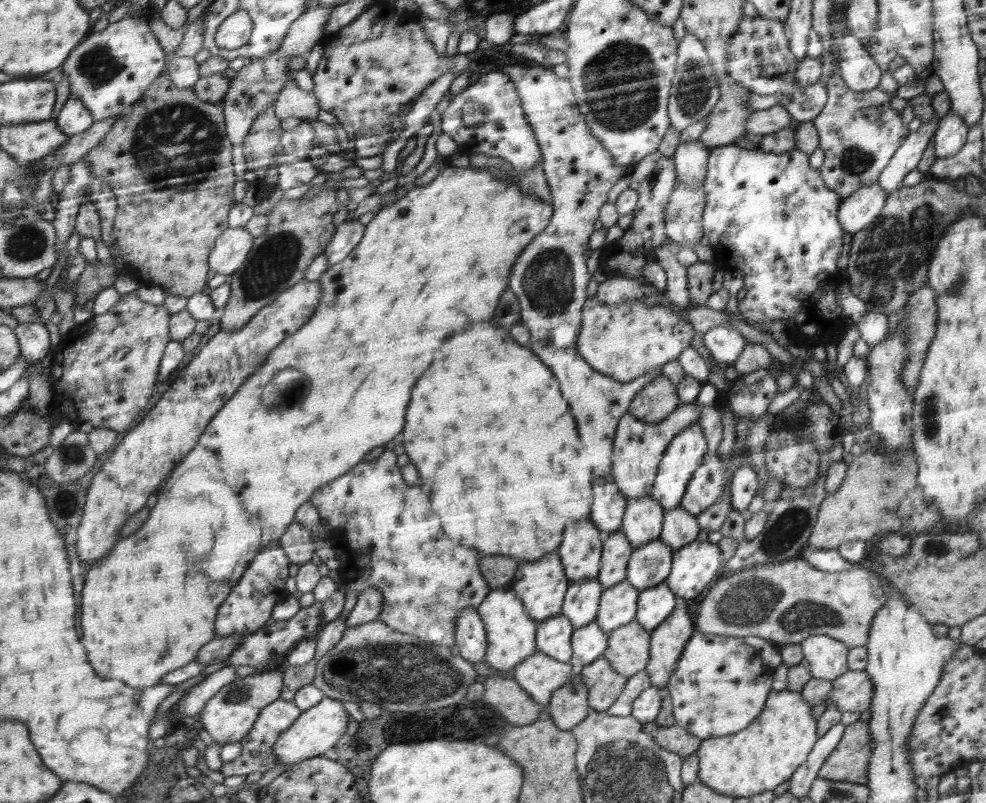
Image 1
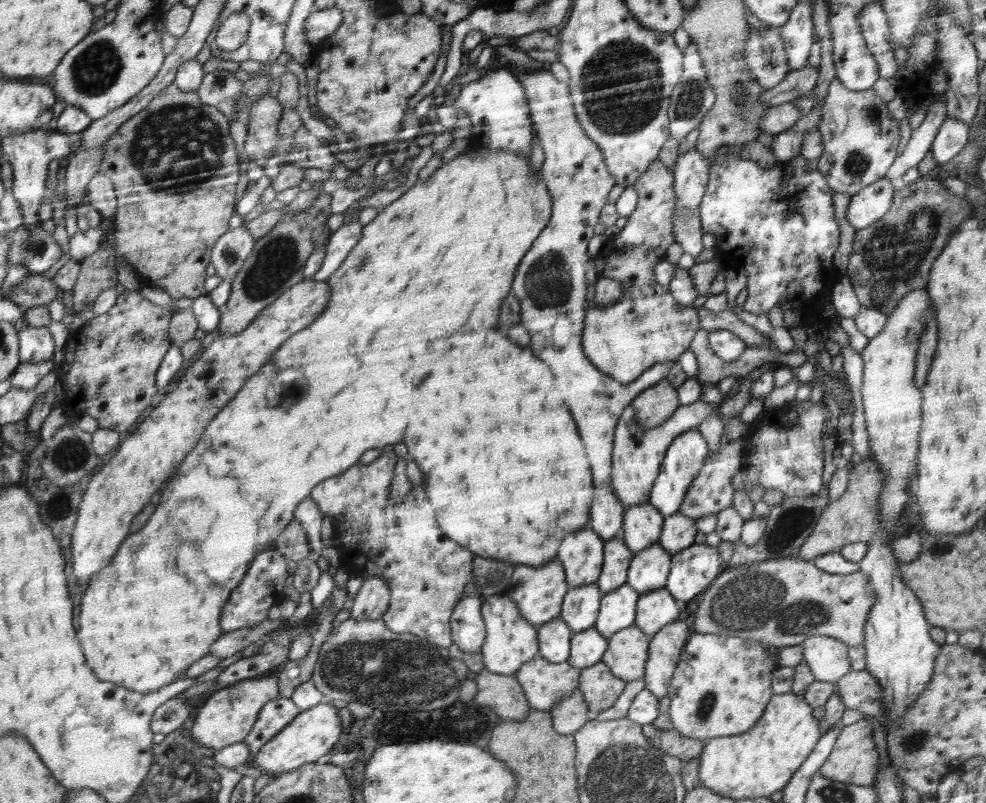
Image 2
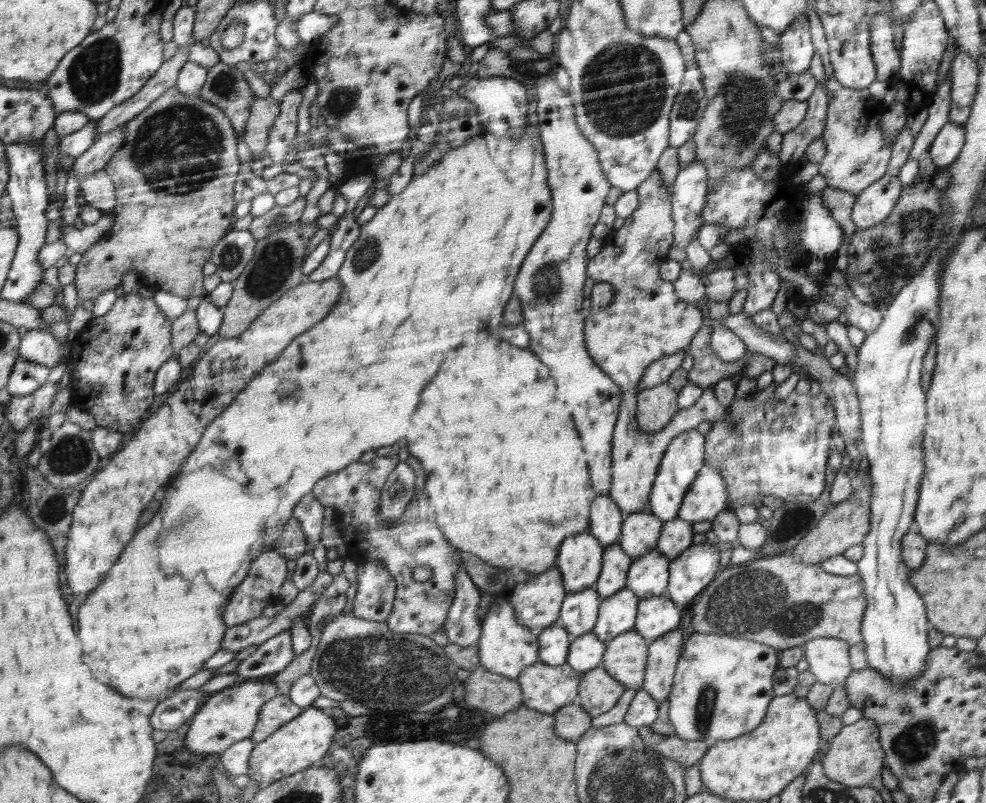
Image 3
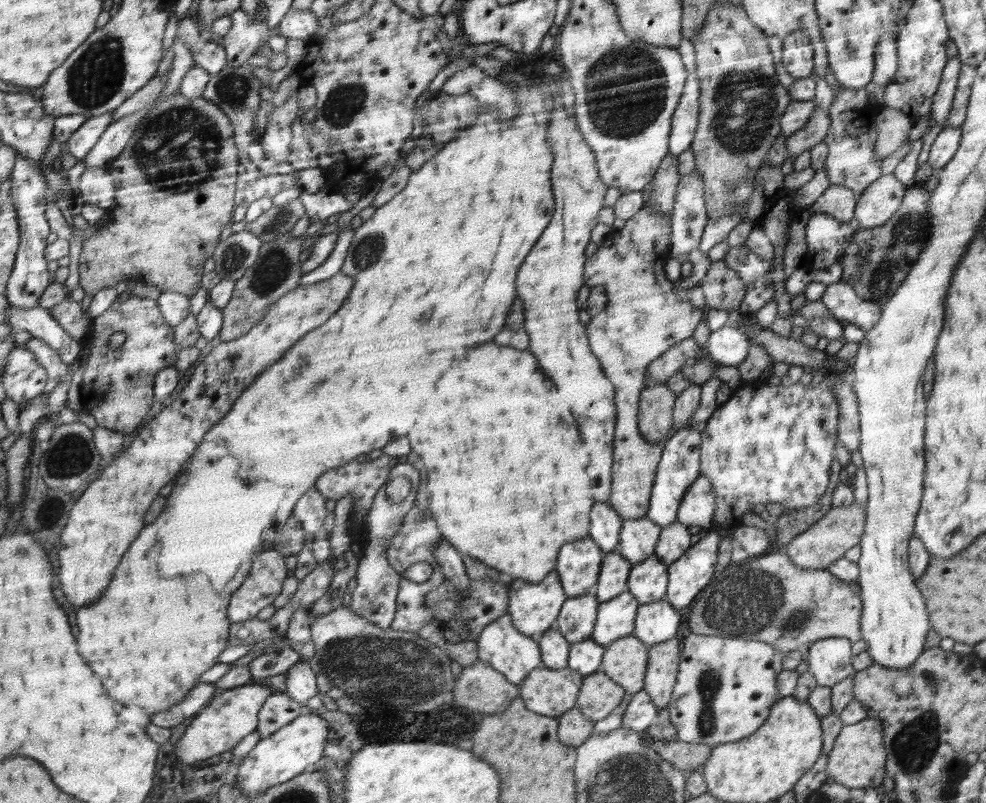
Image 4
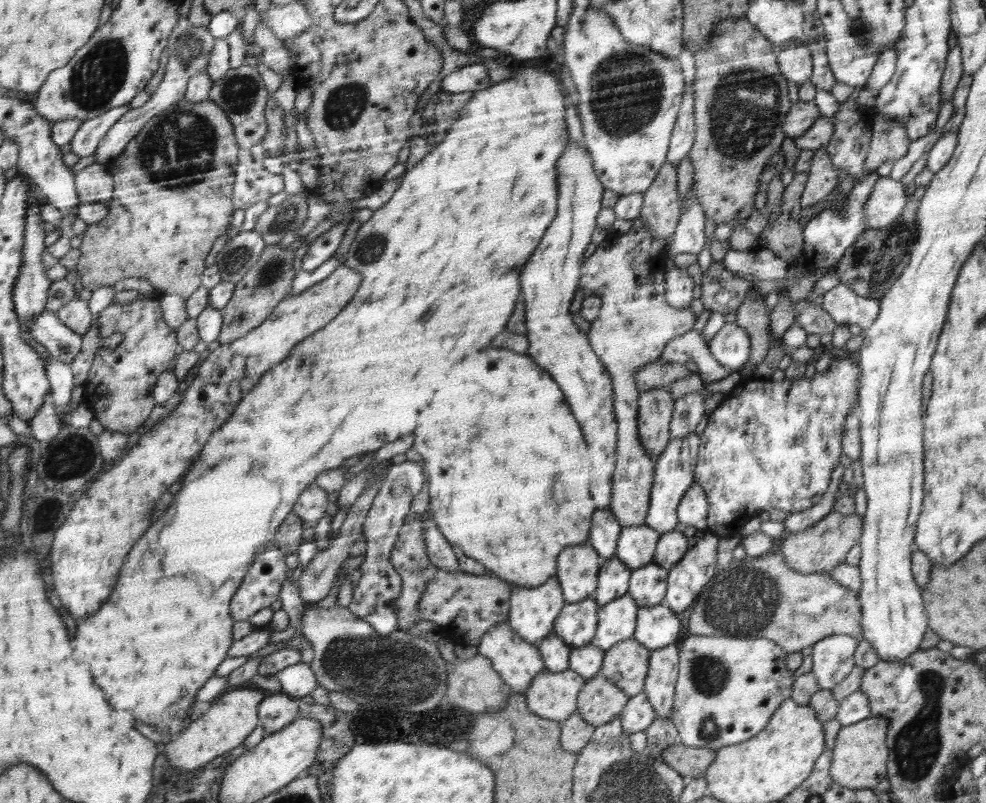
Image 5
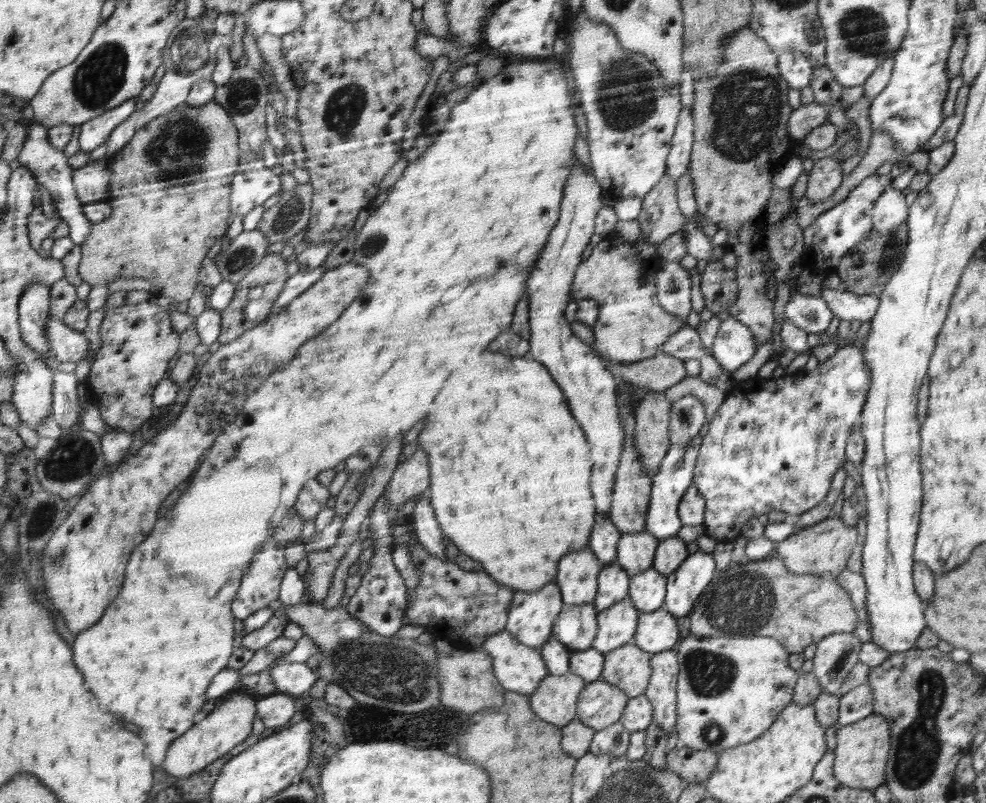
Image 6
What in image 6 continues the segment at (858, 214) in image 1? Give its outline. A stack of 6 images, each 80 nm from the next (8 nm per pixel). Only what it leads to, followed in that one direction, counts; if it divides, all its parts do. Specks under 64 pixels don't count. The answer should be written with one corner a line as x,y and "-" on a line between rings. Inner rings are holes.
890,185
885,186
878,200
874,202
871,217
873,230
881,236
895,233
895,230
910,216
910,208
906,205
906,192

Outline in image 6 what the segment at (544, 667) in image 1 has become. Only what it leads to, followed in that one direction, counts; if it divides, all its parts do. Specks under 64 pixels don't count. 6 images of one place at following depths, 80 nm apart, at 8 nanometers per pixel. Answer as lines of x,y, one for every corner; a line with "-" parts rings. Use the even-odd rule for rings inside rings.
572,672
562,676
549,674
539,688
529,695
531,709
546,722
563,728
578,716
579,694
587,683

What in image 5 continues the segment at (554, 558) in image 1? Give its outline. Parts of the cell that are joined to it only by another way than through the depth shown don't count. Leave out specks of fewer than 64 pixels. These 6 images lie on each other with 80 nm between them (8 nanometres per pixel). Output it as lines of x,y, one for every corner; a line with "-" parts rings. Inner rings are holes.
552,577
544,585
532,588
524,588
514,585
511,597
511,612
507,621
516,634
519,634
525,641
532,644
547,638
554,633
555,622
559,618
559,613
566,606
566,599
563,597
563,587
560,586
559,578

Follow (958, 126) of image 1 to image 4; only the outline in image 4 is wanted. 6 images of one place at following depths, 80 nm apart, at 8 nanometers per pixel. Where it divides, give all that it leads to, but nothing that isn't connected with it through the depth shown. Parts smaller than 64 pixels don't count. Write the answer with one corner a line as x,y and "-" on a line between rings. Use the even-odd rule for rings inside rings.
945,126
931,146
927,163
934,169
943,169
955,157
963,131
959,127

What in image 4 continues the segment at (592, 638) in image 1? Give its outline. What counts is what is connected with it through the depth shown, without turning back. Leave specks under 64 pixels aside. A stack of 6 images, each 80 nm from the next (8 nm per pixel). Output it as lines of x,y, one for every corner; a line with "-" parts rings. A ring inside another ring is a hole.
592,638
571,644
567,666
584,676
596,673
602,668
604,651
605,646

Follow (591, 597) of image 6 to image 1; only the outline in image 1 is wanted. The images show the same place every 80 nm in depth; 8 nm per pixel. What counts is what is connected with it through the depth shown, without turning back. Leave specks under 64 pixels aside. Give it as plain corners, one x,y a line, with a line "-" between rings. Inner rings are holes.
590,518
586,521
568,524
568,534
564,534
564,546
557,553
566,568
570,582
582,582
596,579
600,572
600,554
602,540
600,530

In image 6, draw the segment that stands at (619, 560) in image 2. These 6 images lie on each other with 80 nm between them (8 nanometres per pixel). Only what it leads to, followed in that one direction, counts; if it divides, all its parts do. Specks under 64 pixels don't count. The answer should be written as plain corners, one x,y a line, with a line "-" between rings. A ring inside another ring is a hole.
616,562
605,565
605,568
600,570
594,600
594,604
600,612
610,609
612,605
620,602
624,596
628,596
628,588
630,588
628,580
630,580
628,571
624,571

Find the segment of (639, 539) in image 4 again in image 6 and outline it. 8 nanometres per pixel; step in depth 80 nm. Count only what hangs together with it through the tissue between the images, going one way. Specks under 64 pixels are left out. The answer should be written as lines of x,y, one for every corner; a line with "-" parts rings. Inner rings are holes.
648,530
621,533
615,561
632,577
651,569
655,562
656,537

